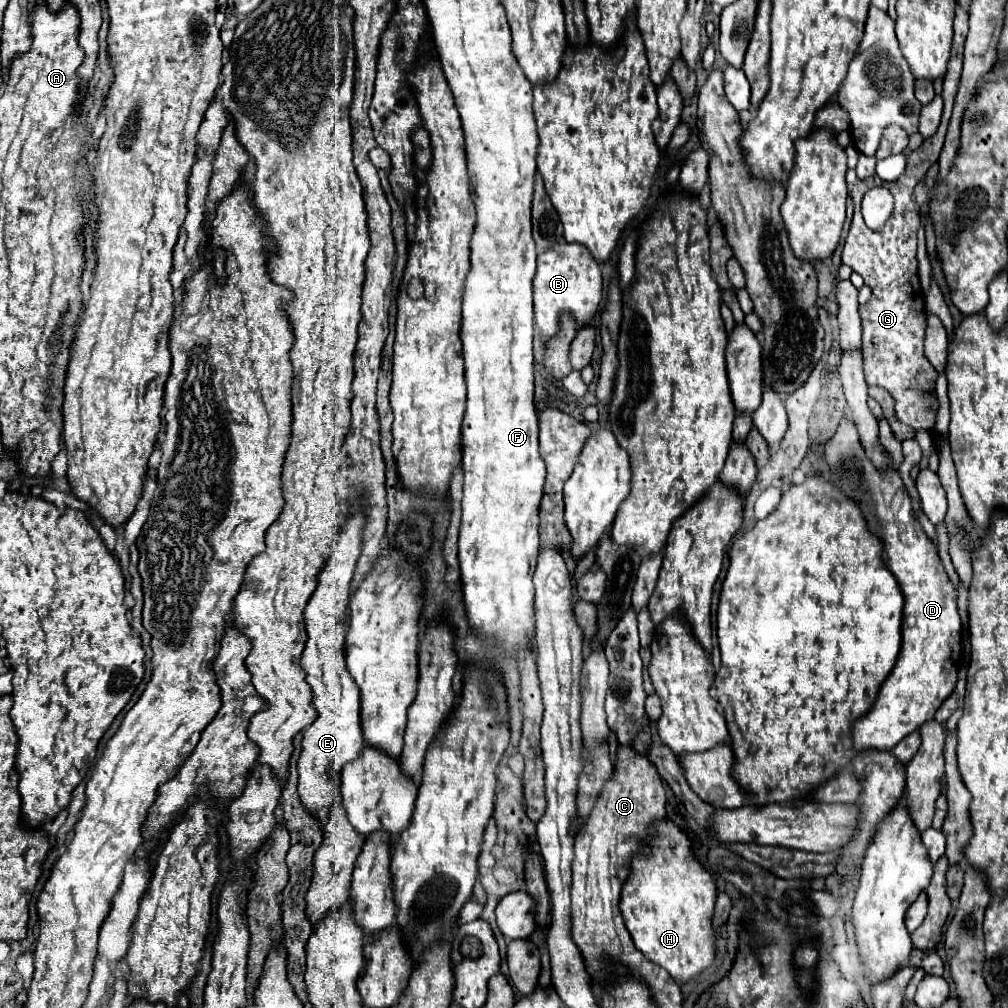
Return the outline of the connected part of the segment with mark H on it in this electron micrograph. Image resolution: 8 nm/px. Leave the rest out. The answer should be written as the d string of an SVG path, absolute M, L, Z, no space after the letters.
M657 821L655 825L655 839L653 849L649 855L641 855L633 859L631 863L631 875L623 883L621 893L621 913L625 919L625 925L633 937L635 947L655 965L663 967L679 985L689 981L691 977L703 973L709 969L715 961L715 929L713 929L713 907L715 907L715 881L709 873L703 871L703 867L695 861L691 853L689 839L685 833L675 827L671 821Z

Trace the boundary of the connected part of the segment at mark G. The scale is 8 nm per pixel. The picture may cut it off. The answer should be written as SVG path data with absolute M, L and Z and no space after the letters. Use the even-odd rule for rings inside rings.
M877 175L863 179L853 187L851 197L855 203L855 215L853 215L849 237L843 247L843 263L849 265L855 273L859 273L865 279L865 285L871 287L869 303L865 303L865 307L859 307L861 323L863 323L863 371L865 371L867 385L885 387L893 395L895 413L901 423L913 427L913 429L931 431L931 427L935 425L935 409L939 403L937 403L937 399L933 399L933 397L929 399L929 395L927 395L927 389L935 387L937 371L933 369L933 365L927 361L927 357L923 353L925 301L923 301L923 291L921 291L921 283L919 283L919 275L917 275L917 231L921 225L921 215L917 211L915 201L911 199L911 195L901 195L901 191L897 191L897 189L903 189L903 187L889 185L889 183L881 181ZM871 185L887 185L897 195L893 217L887 221L883 231L869 231L869 227L863 223L863 217L861 217L861 197Z

